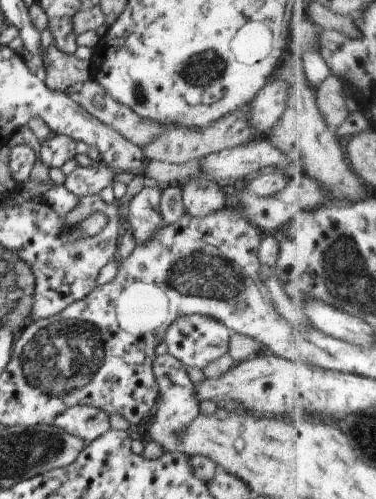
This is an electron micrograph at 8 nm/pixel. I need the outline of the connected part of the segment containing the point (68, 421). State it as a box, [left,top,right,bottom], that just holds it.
[51,405,110,444]

